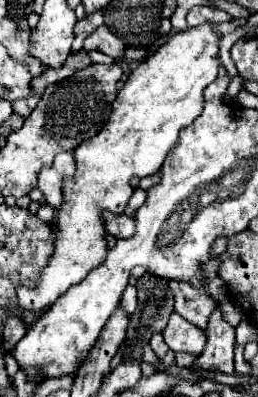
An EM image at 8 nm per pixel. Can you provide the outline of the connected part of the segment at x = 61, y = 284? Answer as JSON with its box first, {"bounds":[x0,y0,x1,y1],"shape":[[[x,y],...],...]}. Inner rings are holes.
{"bounds":[17,21,223,311],"shape":[[[205,21],[197,27],[189,27],[181,33],[171,35],[167,39],[167,43],[163,43],[149,59],[139,63],[139,67],[129,75],[129,79],[125,81],[123,89],[117,93],[117,99],[111,105],[113,111],[111,111],[107,125],[95,137],[91,137],[89,141],[83,141],[83,145],[79,145],[79,149],[75,149],[75,153],[73,153],[77,171],[71,179],[65,181],[65,185],[63,185],[65,203],[59,209],[57,217],[53,219],[53,223],[59,229],[59,235],[55,237],[55,253],[43,269],[39,287],[35,287],[35,289],[19,287],[17,289],[21,307],[31,309],[31,311],[41,311],[41,309],[53,305],[57,301],[57,297],[61,297],[71,285],[83,281],[87,277],[87,273],[91,269],[95,269],[95,265],[99,265],[99,261],[103,261],[103,257],[107,253],[107,245],[105,245],[105,229],[103,229],[101,211],[111,209],[115,213],[121,213],[135,191],[131,185],[131,179],[133,177],[143,179],[147,175],[157,173],[161,169],[167,153],[177,145],[179,133],[199,117],[199,113],[203,111],[203,91],[209,83],[213,83],[217,79],[217,73],[221,67],[221,61],[219,61],[221,37],[223,35],[219,31],[215,31],[211,21]]]}

